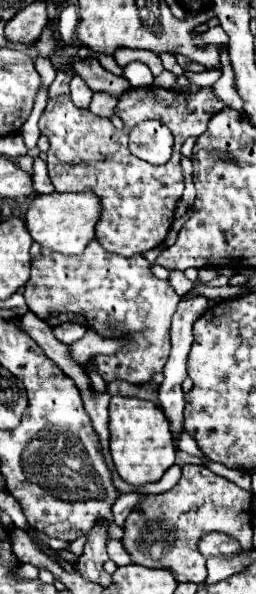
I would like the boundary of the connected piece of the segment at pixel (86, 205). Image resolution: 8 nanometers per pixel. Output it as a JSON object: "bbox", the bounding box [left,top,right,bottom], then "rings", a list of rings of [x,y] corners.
{"bbox":[26,190,100,254],"rings":[[[90,190],[86,192],[54,192],[54,194],[38,194],[30,200],[26,210],[26,228],[34,242],[42,248],[62,252],[62,254],[80,254],[88,240],[94,238],[94,224],[100,214],[98,196]]]}

